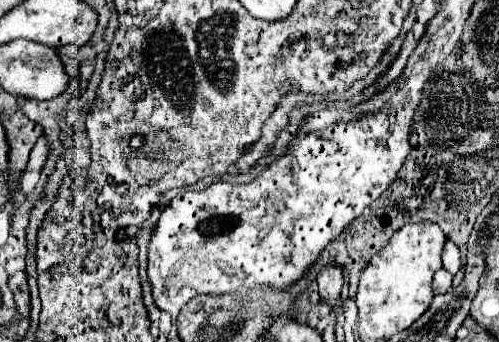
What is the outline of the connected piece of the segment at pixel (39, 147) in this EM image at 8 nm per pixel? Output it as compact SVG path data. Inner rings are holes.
M41 136L41 138L37 140L35 148L31 150L31 156L29 156L29 164L27 164L27 168L25 168L25 170L35 170L35 172L39 172L39 170L43 168L43 164L45 164L47 152L49 152L49 146L47 146L45 138Z

